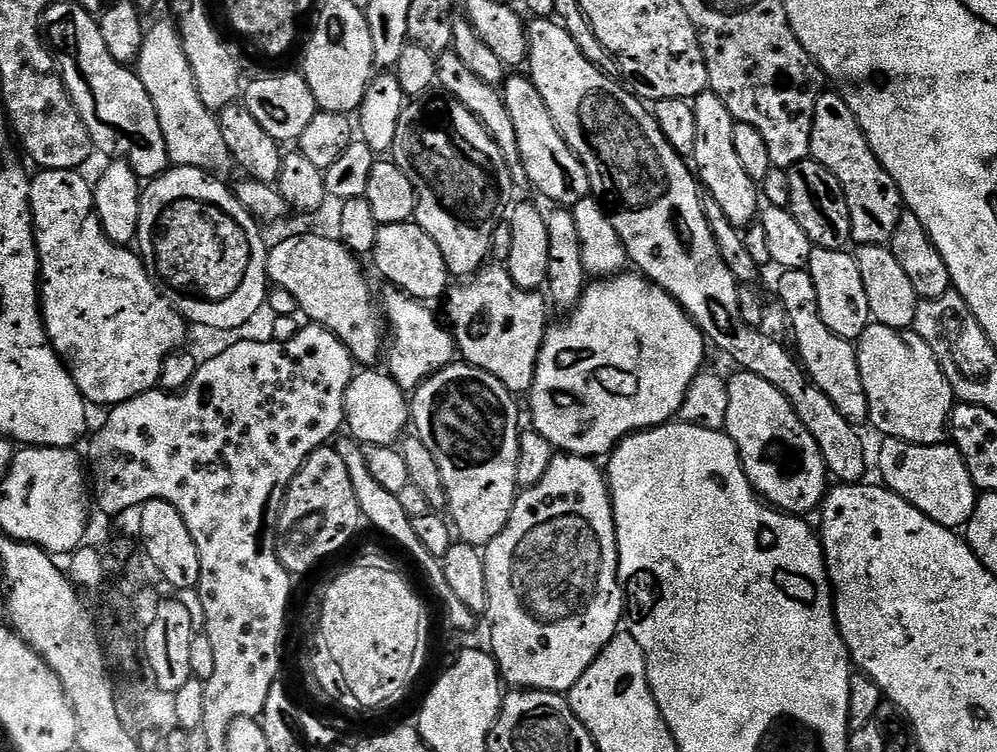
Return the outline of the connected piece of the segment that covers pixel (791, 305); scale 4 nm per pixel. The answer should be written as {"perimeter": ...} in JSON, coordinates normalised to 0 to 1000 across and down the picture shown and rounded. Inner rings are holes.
{"perimeter":[[[792,356],[781,363],[782,374],[778,378],[778,388],[786,403],[786,415],[794,430],[794,447],[798,451],[800,477],[806,487],[810,501],[841,540],[841,548],[854,564],[870,565],[871,536],[869,535],[869,513],[865,513],[865,492],[861,492],[859,457],[854,452],[846,452],[828,428],[824,428],[824,418],[820,407],[820,386],[816,380],[816,370],[809,359]]]}

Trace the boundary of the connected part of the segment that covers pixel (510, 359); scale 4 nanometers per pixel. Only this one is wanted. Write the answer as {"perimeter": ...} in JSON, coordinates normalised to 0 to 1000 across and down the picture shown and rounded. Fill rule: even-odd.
{"perimeter":[[[486,354],[476,367],[458,378],[461,379],[458,383],[456,379],[448,390],[447,400],[449,399],[448,430],[451,432],[460,472],[476,489],[487,492],[495,503],[499,503],[499,508],[504,508],[504,513],[508,513],[511,521],[533,523],[540,471],[544,465],[546,447],[552,435],[551,400],[541,387],[529,388],[520,382],[516,370],[512,370],[509,355],[506,354]]]}

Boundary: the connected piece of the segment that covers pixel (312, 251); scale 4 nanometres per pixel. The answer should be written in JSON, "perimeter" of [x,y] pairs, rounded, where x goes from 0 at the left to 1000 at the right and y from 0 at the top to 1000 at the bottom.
{"perimeter":[[[289,314],[286,319],[281,319],[276,326],[272,326],[269,338],[269,371],[274,379],[283,386],[291,386],[291,391],[295,391],[297,398],[297,408],[302,416],[306,415],[309,419],[308,424],[314,431],[322,431],[327,439],[331,439],[336,447],[338,447],[341,453],[343,453],[346,460],[351,465],[354,480],[361,487],[373,487],[377,477],[382,477],[383,469],[387,463],[387,426],[383,419],[382,411],[379,408],[379,399],[373,395],[373,383],[369,379],[369,372],[365,368],[365,362],[361,358],[361,351],[359,347],[358,336],[352,335],[350,330],[347,328],[344,322],[340,318],[334,316],[332,319],[329,314]]]}

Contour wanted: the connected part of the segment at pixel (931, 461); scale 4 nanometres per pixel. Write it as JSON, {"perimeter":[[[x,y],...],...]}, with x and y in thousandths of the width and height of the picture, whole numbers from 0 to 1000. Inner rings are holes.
{"perimeter":[[[896,580],[884,584],[883,590],[883,633],[882,637],[895,654],[900,654],[905,664],[913,668],[929,689],[941,694],[945,699],[956,705],[963,705],[971,695],[971,690],[977,684],[981,650],[979,642],[973,636],[973,625],[969,625],[969,614],[965,604],[954,589],[945,590],[918,590],[902,585]]]}

